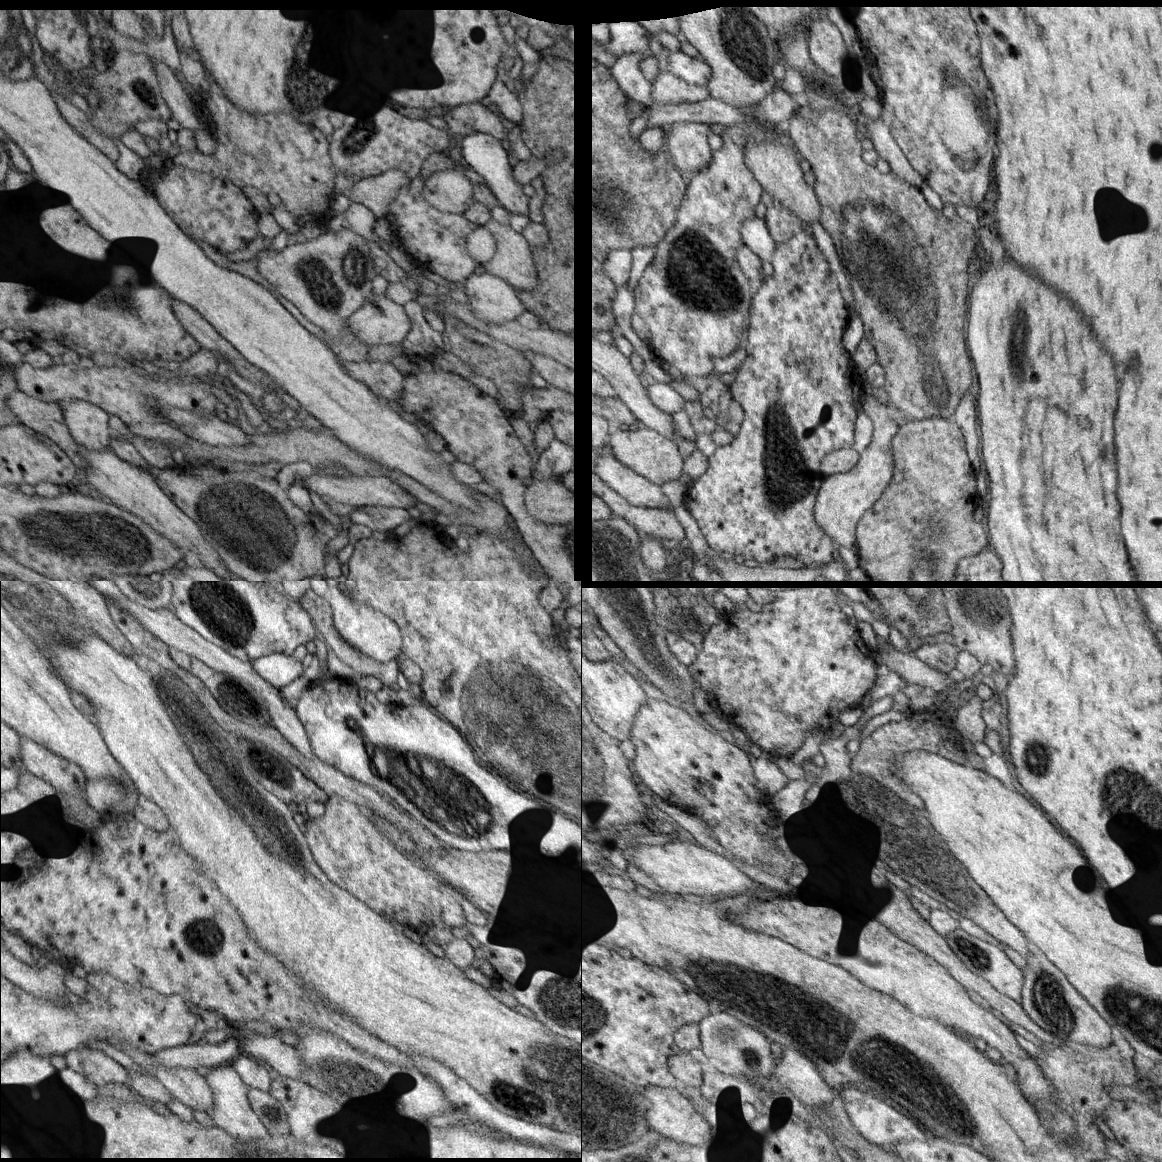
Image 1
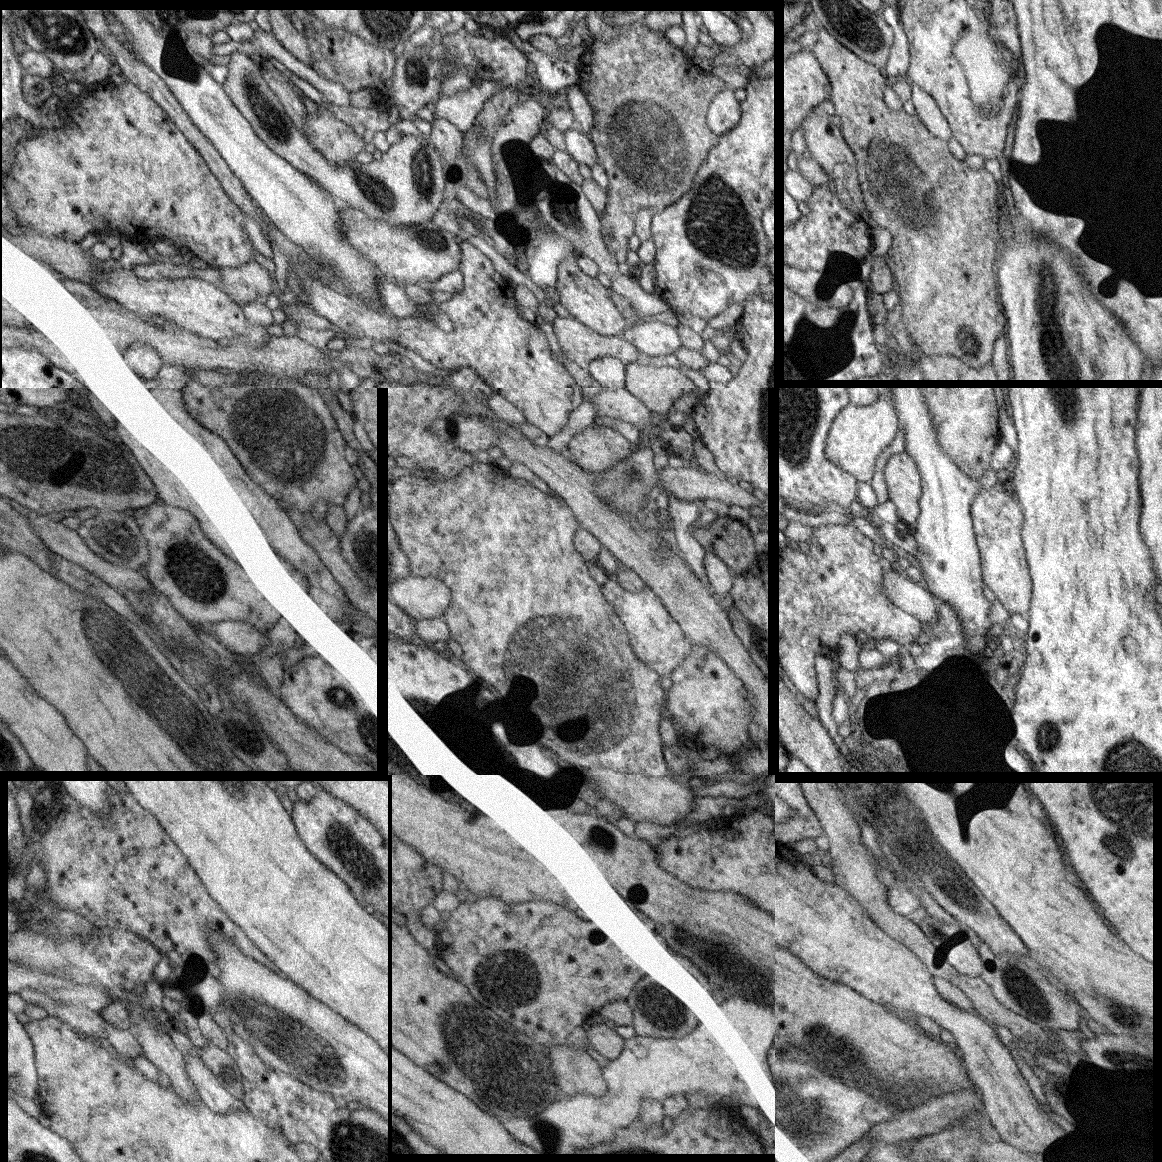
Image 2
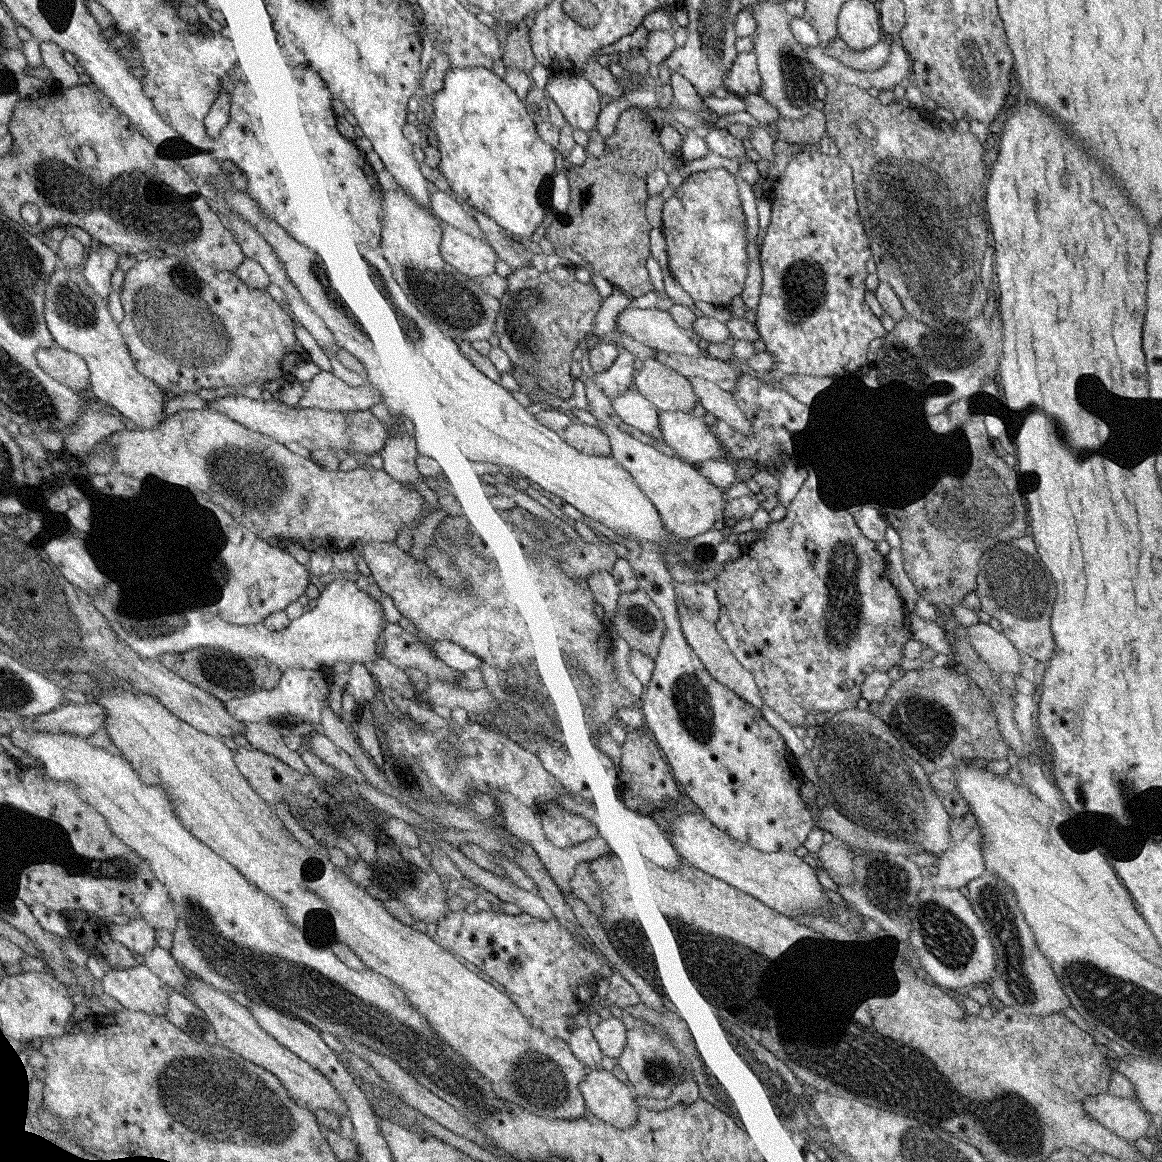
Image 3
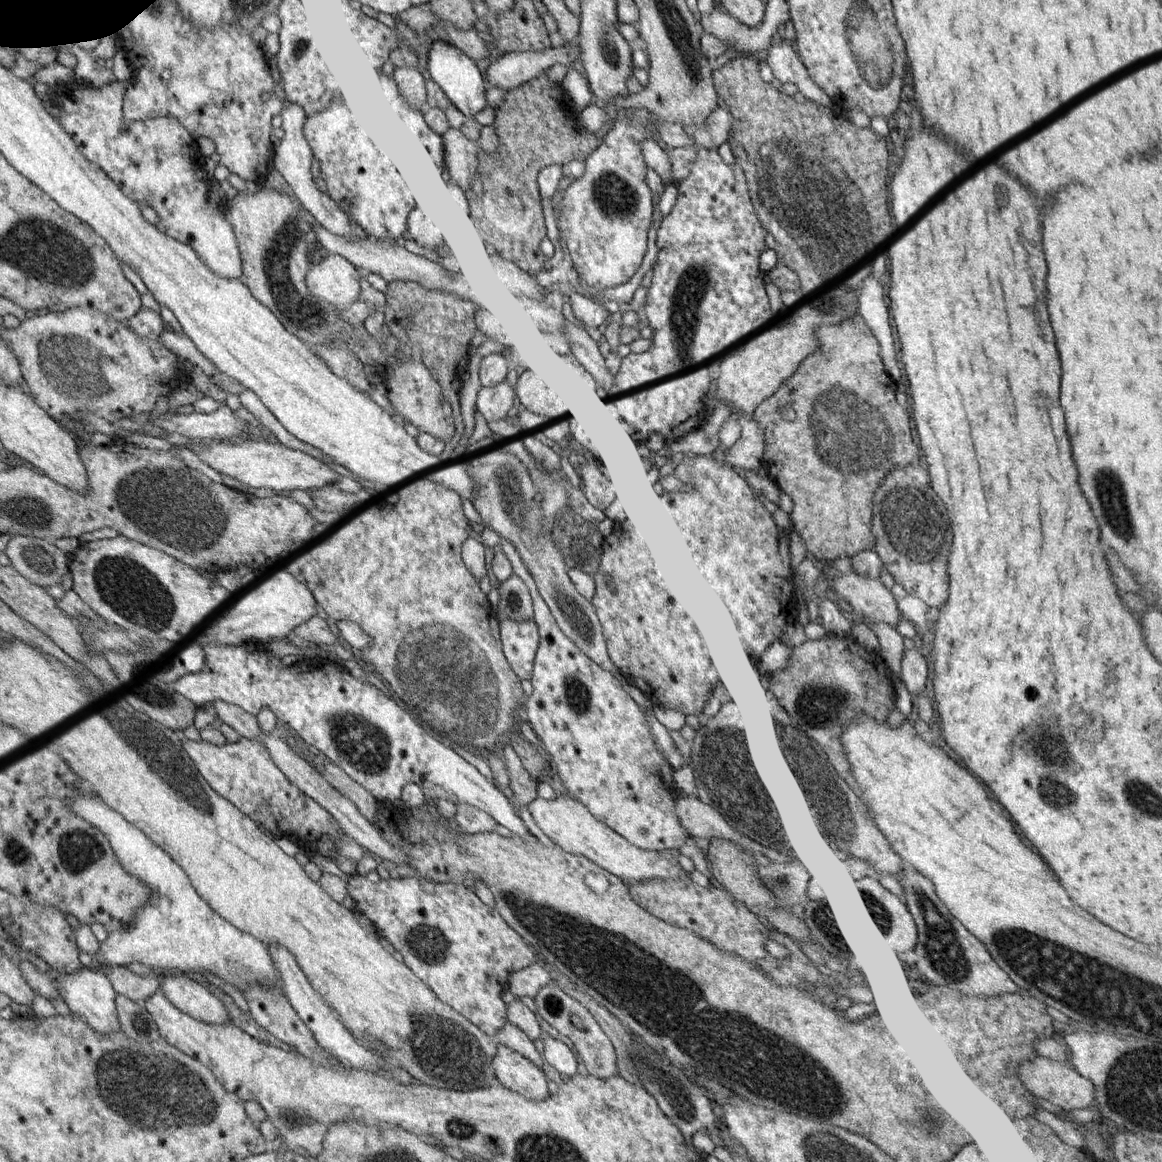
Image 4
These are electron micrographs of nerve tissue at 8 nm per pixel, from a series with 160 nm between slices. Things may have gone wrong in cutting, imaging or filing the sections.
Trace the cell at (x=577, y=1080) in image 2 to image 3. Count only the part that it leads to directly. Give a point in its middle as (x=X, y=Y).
(x=607, y=1098)

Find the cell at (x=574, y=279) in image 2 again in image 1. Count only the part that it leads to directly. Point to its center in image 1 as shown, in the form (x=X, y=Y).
(x=560, y=377)

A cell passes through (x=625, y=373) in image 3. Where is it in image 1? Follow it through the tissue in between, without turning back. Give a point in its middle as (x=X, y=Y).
(x=560, y=458)

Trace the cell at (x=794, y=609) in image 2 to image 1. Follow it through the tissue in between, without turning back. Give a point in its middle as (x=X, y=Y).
(x=789, y=669)

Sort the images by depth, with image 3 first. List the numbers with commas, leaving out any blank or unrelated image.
3, 4, 1, 2

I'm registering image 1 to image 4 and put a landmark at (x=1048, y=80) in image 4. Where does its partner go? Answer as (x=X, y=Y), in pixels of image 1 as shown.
(x=1135, y=168)

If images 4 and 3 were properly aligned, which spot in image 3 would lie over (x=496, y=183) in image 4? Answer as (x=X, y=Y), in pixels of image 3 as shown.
(x=598, y=198)

